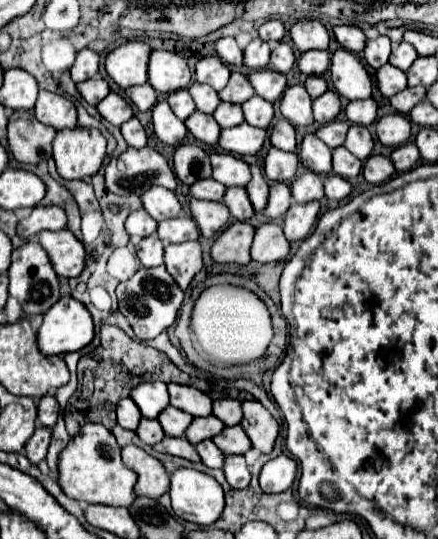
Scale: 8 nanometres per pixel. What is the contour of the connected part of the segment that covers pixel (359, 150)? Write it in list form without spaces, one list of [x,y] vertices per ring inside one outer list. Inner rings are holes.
[[[351,124],[345,140],[345,148],[349,148],[349,152],[353,152],[359,160],[367,160],[373,150],[373,136],[367,130],[367,126]]]

